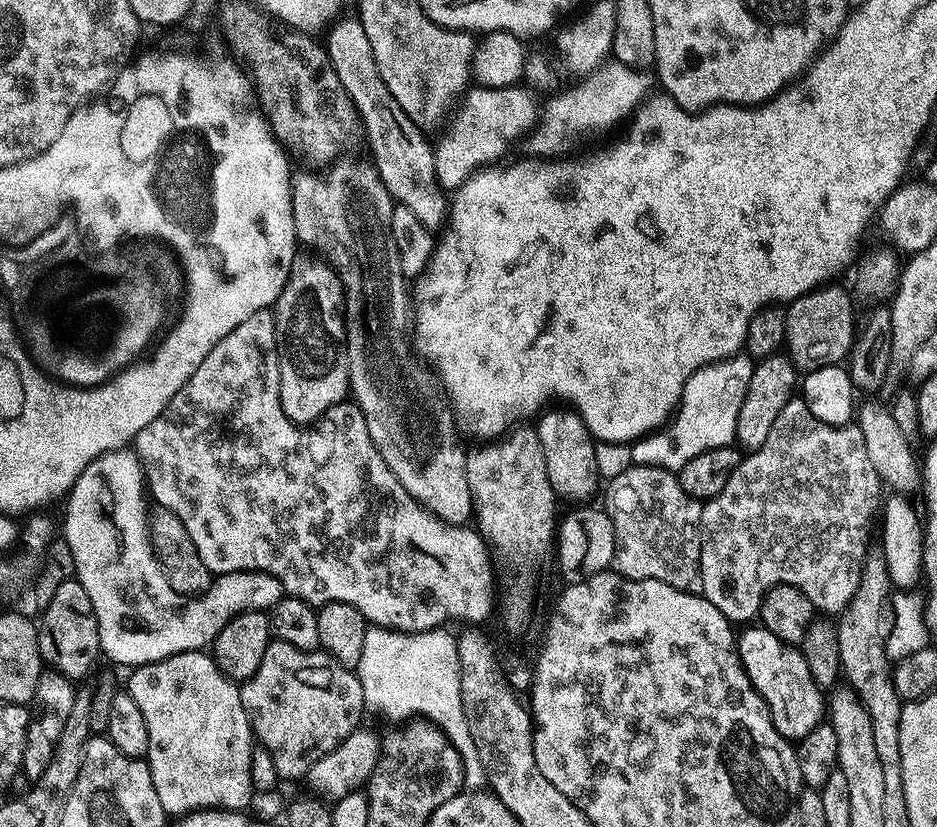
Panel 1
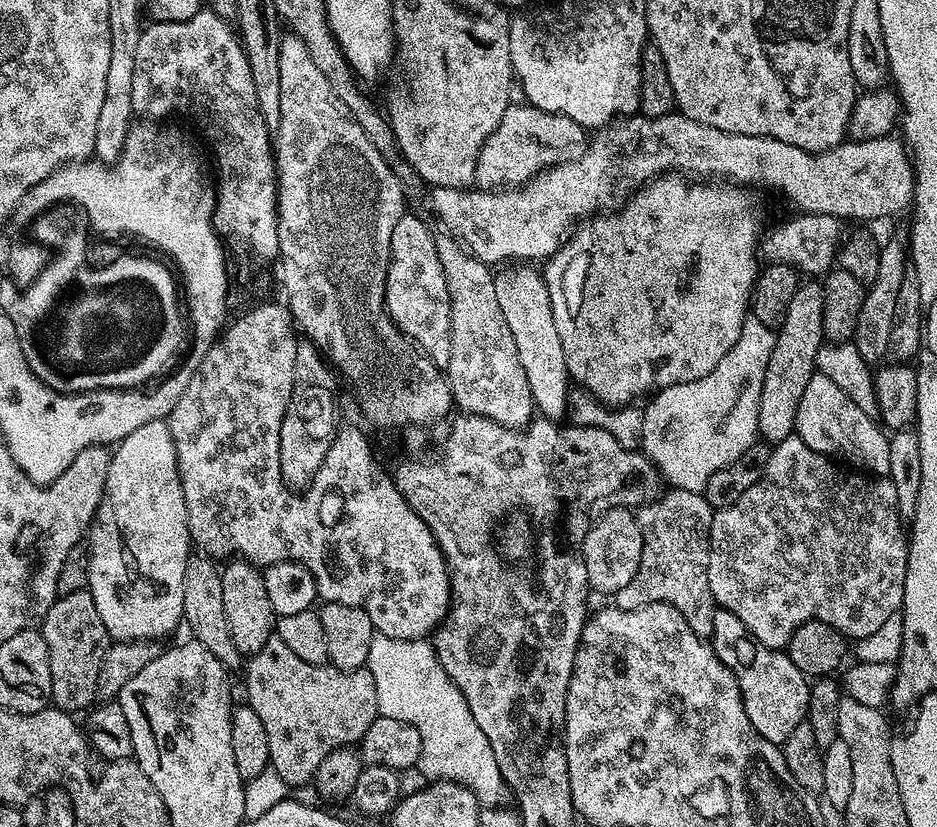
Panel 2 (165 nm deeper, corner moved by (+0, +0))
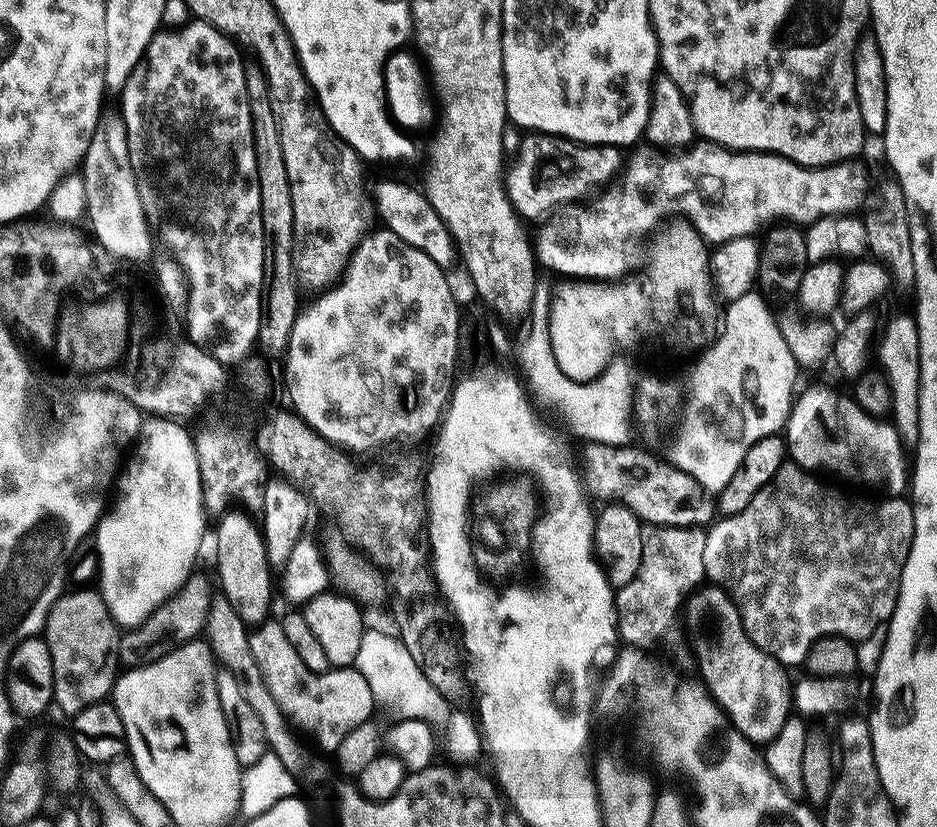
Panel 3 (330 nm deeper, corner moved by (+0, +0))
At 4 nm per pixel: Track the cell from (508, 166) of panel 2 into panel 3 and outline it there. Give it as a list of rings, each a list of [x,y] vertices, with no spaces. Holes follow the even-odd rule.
[[[543,134],[525,137],[520,144],[520,158],[507,169],[506,187],[512,207],[528,222],[543,221],[543,216],[554,211],[559,204],[583,201],[580,199],[590,195],[595,188],[611,185],[616,171],[618,176],[626,160],[625,154],[620,153],[623,151],[611,144],[577,144],[565,136]]]

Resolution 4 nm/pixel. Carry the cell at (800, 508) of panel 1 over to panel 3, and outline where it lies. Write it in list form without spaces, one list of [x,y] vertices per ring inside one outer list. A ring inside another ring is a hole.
[[[786,462],[774,477],[758,494],[754,494],[750,506],[746,510],[738,510],[738,514],[717,519],[707,529],[706,551],[704,567],[705,577],[713,585],[723,586],[740,607],[740,617],[749,638],[762,650],[766,650],[776,660],[785,666],[791,664],[803,665],[808,658],[812,643],[824,636],[844,636],[847,640],[859,642],[865,640],[878,627],[887,625],[892,618],[892,611],[896,608],[900,593],[900,579],[902,570],[906,566],[906,558],[910,554],[910,546],[914,538],[914,510],[911,503],[904,498],[876,498],[880,500],[855,500],[828,484],[819,480],[819,475],[809,469],[800,467],[795,462]]]

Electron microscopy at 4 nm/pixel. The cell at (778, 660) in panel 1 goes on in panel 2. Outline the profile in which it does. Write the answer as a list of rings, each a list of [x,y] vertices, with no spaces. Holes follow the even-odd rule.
[[[717,607],[713,611],[710,643],[714,654],[730,669],[736,679],[740,697],[746,710],[746,718],[750,718],[754,730],[758,730],[758,734],[762,734],[762,738],[766,738],[770,743],[783,746],[786,738],[790,738],[790,733],[799,724],[805,723],[808,715],[809,677],[804,676],[802,670],[798,670],[798,666],[794,666],[794,662],[790,662],[787,651],[778,648],[767,648],[765,644],[756,643],[748,635],[748,628],[742,621],[725,608]]]

